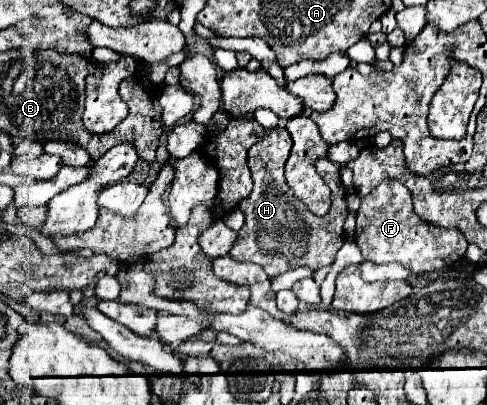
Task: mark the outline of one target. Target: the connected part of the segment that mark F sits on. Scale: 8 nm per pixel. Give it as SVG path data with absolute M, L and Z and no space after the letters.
M395 178L383 180L371 194L363 196L357 212L355 242L361 248L365 260L373 264L399 262L411 272L435 272L455 266L467 250L467 240L459 230L433 226L423 222L413 212L411 192Z

